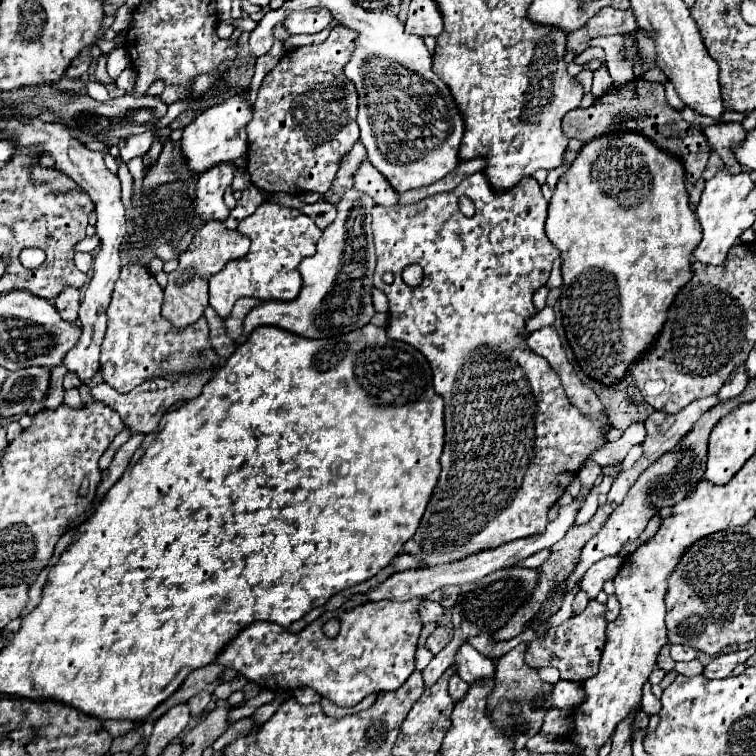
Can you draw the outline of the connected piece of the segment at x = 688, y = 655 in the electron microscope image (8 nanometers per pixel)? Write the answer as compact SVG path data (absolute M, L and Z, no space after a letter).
M674 644L670 648L670 656L674 662L688 662L688 660L694 660L696 658L696 650L690 648L690 646L680 646L680 644Z

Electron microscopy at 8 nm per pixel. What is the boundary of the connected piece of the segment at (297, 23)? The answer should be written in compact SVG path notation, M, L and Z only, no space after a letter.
M306 10L306 12L292 12L286 20L284 26L288 32L296 34L314 34L324 30L332 22L332 14L328 10Z

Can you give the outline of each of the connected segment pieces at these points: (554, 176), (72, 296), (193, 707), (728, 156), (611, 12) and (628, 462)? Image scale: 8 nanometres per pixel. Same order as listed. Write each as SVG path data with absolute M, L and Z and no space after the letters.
M565 153L562 164L558 168L552 169L548 172L546 184L550 187L551 190L555 188L559 178L565 174L566 170L568 169L568 166L575 160L575 158L576 156L574 156L574 158L570 160L570 162L566 162L566 153Z
M70 286L60 292L60 296L54 300L54 306L60 310L60 316L66 320L78 318L78 306L80 306L80 290Z
M202 690L200 694L196 694L196 696L192 696L190 700L188 700L188 706L190 706L190 712L192 714L200 714L200 712L204 712L206 708L208 708L208 702L212 700L212 694L208 694L206 690Z
M716 122L716 124L710 124L710 126L700 126L700 128L706 134L712 148L722 158L722 162L726 164L726 168L732 174L742 172L742 166L736 162L736 154L732 152L732 146L740 146L740 142L744 142L746 130L742 128L742 124L740 122L726 122L726 124Z
M602 8L598 10L592 20L586 24L588 36L598 38L598 36L610 36L610 34L626 34L636 30L636 18L632 10L614 10L614 8Z
M636 445L636 446L632 447L620 467L619 474L621 474L625 470L631 468L639 460L639 458L642 455L643 455L643 451L642 451L641 446Z

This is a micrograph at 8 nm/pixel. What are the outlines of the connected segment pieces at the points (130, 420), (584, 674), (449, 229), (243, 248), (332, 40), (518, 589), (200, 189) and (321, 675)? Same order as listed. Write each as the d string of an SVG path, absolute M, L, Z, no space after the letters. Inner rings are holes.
M210 366L208 370L204 372L196 372L196 374L188 374L188 376L182 376L178 380L170 380L170 378L154 378L154 380L148 380L148 382L142 382L140 386L136 386L136 390L128 392L128 394L120 394L116 390L112 390L112 386L108 386L106 382L100 382L98 386L92 388L92 396L94 400L100 400L104 404L108 404L110 408L114 408L120 418L124 420L126 426L132 428L132 432L142 432L142 434L148 434L152 430L156 430L156 424L152 424L152 416L154 414L164 414L168 406L176 404L176 402L186 402L190 398L196 398L200 392L202 392L202 386L214 376L216 372L216 366Z
M590 600L586 610L582 614L576 614L568 618L558 628L552 628L544 638L532 640L526 650L526 664L530 668L542 668L542 666L554 666L560 670L562 680L572 682L586 682L592 678L598 670L598 662L606 644L606 620L604 620L606 604L600 604L596 600Z
M476 172L468 178L464 178L460 182L460 186L456 186L456 190L440 192L440 194L428 196L414 204L406 204L406 206L396 204L390 208L376 204L372 208L372 238L374 238L374 246L376 246L376 258L378 258L376 270L374 270L374 286L380 288L388 296L388 302L390 302L390 308L388 308L390 318L388 318L388 326L386 326L388 338L404 340L406 344L412 344L428 358L432 374L434 374L434 390L436 390L436 394L440 394L444 398L444 404L446 404L446 444L444 444L444 454L440 458L442 474L440 474L440 480L434 488L434 494L428 502L428 508L422 516L422 522L420 522L416 534L404 544L404 552L408 552L410 556L420 560L424 566L456 562L460 558L466 558L468 554L476 554L480 550L500 546L500 544L512 542L516 538L526 538L528 534L540 534L540 530L544 530L544 526L548 524L546 514L552 508L552 504L556 504L556 500L564 494L564 490L568 488L572 478L578 474L578 470L584 466L584 462L590 460L592 454L606 444L604 436L606 436L608 424L602 424L602 420L598 420L598 418L588 418L588 414L580 414L580 410L576 410L576 406L572 406L568 402L560 376L552 370L552 366L548 366L548 362L544 362L544 358L540 358L538 354L532 354L532 350L528 350L528 346L524 346L526 320L538 312L532 302L532 294L534 294L534 290L542 288L548 282L552 262L554 262L554 258L560 256L560 252L546 238L546 232L544 232L546 208L548 208L548 202L542 196L540 184L534 178L522 178L514 188L500 192L490 186L488 178L482 172ZM460 196L472 198L472 202L476 204L476 214L472 218L468 218L460 212L460 208L458 208ZM410 264L420 264L424 268L424 280L416 288L410 288L402 280L402 270ZM384 272L394 274L392 284L386 284L382 280Z
M208 222L202 230L196 232L192 238L188 250L180 254L180 264L174 272L168 274L168 286L164 290L164 302L162 302L162 314L164 318L176 328L184 330L190 324L194 324L198 318L204 316L204 310L208 306L208 280L212 274L224 268L234 258L242 258L250 248L250 240L236 230L228 230L222 222Z
M334 26L328 40L316 46L302 46L296 50L284 52L280 62L266 74L262 80L256 104L254 118L248 122L248 156L246 172L252 178L252 184L262 192L318 192L324 194L332 186L336 170L344 154L348 154L358 140L358 92L356 86L344 78L344 66L356 48L358 34L346 26Z
M514 566L514 568L504 568L498 572L492 572L488 576L484 576L480 582L472 582L472 584L464 584L460 588L458 594L458 602L452 608L452 624L454 624L454 638L452 642L438 652L432 662L424 668L422 676L424 676L424 684L432 686L442 674L444 670L454 662L456 652L460 650L462 644L466 644L470 638L480 636L480 634L490 634L494 636L502 626L506 626L506 622L514 616L514 612L524 606L524 602L528 602L532 598L532 592L538 586L538 570L536 568L522 568L522 566Z
M222 162L220 166L212 166L206 172L202 172L196 186L196 202L194 202L196 214L190 226L196 226L208 220L226 220L226 216L230 214L230 208L224 204L222 196L226 188L232 186L236 172L238 172L238 166L234 162Z
M412 598L408 602L380 600L360 604L352 610L338 608L334 612L324 612L318 620L314 620L296 634L272 622L252 622L252 626L240 630L240 636L232 638L232 642L228 642L218 652L214 664L236 670L238 676L246 678L250 684L256 684L260 688L268 688L274 692L294 692L298 688L312 688L322 698L332 700L336 706L354 706L370 692L386 692L400 688L414 672L414 652L422 630L422 622L418 616L422 602L424 600L420 598ZM328 618L340 620L340 634L336 638L328 638L322 632L322 626Z

